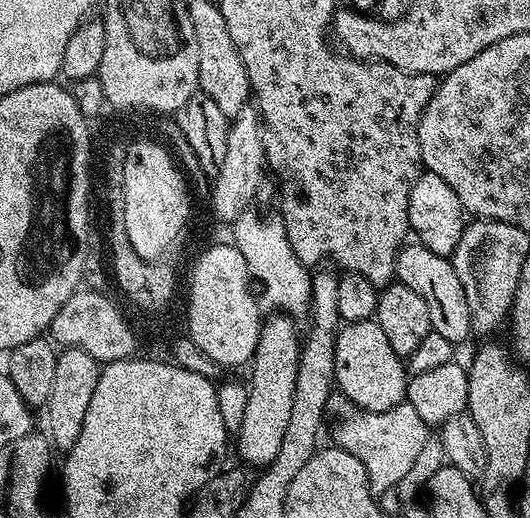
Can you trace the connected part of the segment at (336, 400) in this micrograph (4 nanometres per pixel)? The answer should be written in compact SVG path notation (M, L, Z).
M334 393L327 400L326 409L329 418L338 422L334 427L333 442L340 449L352 453L352 457L360 457L368 473L371 494L374 495L398 485L412 468L428 436L426 423L420 421L416 409L405 401L387 411L364 411L341 393Z

